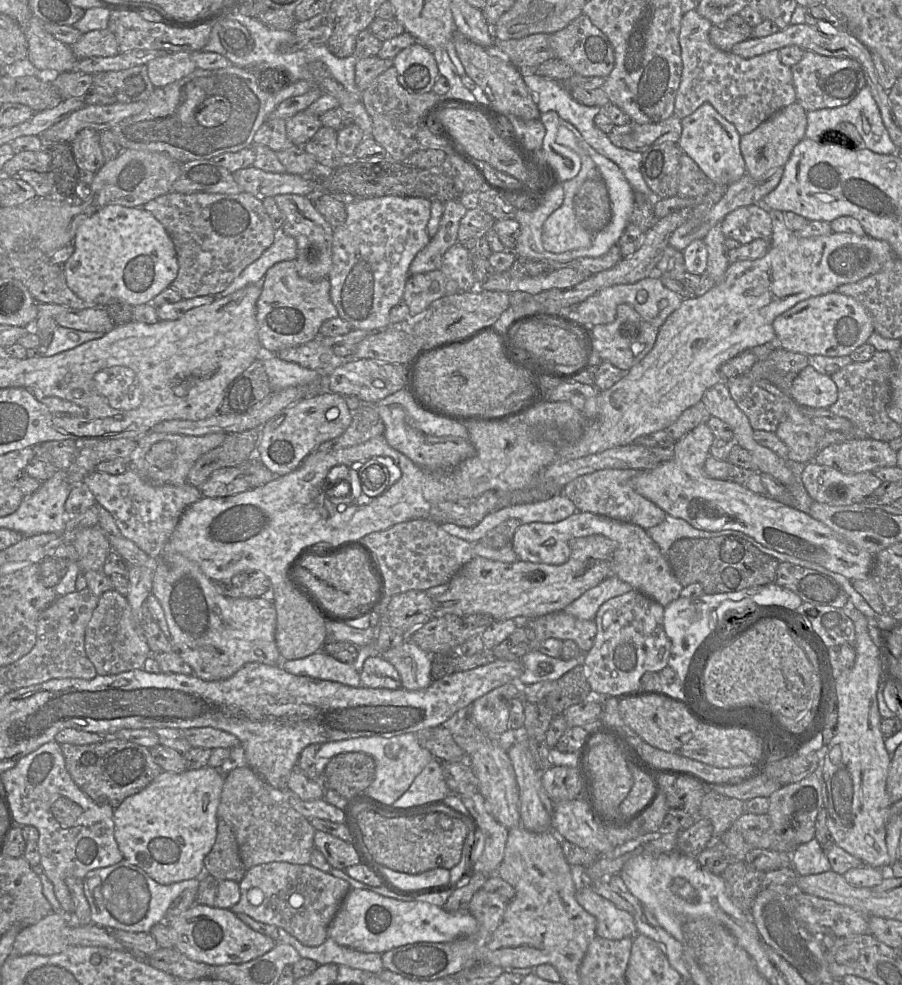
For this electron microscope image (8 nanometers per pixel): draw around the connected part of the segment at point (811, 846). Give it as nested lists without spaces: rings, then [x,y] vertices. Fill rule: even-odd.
[[[816,837],[793,849],[791,866],[798,875],[820,874],[831,870],[829,859]]]

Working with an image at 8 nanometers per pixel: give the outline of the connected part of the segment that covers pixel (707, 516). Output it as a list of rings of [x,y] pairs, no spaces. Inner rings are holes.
[[[707,423],[699,424],[675,443],[674,456],[670,460],[652,469],[639,471],[631,479],[631,486],[666,514],[684,519],[697,529],[738,530],[767,548],[817,563],[850,580],[863,579],[870,573],[876,554],[847,542],[824,523],[767,494],[756,494],[745,485],[707,476],[704,464],[713,441],[714,435]]]

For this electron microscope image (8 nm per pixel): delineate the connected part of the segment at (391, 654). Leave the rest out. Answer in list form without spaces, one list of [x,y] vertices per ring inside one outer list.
[[[408,639],[381,656],[398,671],[403,688],[412,691],[422,690],[432,683],[430,675],[432,655]]]

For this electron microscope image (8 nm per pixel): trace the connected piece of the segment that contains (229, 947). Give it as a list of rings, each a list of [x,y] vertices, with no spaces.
[[[195,903],[166,923],[176,933],[175,948],[178,951],[193,961],[209,965],[245,963],[264,955],[276,945],[271,937],[253,930],[231,909]]]

